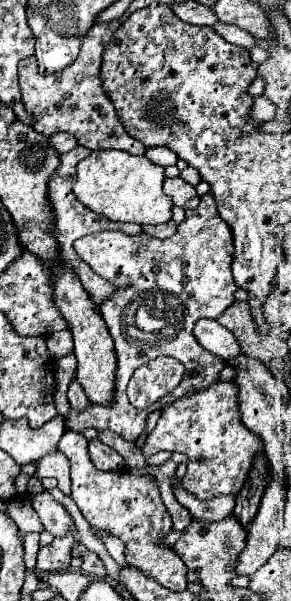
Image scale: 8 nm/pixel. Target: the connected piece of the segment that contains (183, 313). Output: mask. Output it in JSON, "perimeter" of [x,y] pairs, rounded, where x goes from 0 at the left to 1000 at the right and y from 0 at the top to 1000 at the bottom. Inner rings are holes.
{"perimeter":[[[732,321],[691,324],[691,338],[670,348],[636,351],[636,364],[615,371],[601,391],[581,398],[533,398],[519,391],[430,391],[416,384],[340,384],[292,391],[258,401],[258,418],[271,428],[354,464],[402,471],[395,494],[354,504],[347,527],[368,537],[375,557],[395,567],[402,584],[402,634],[395,634],[395,667],[381,677],[313,674],[285,687],[237,687],[230,714],[285,717],[299,710],[381,714],[430,734],[471,734],[498,724],[505,694],[526,684],[553,684],[595,667],[643,657],[656,647],[698,651],[753,637],[753,621],[773,611],[759,594],[711,587],[684,577],[663,561],[663,541],[691,527],[746,531],[814,484],[794,458],[794,381],[753,361]],[[581,591],[636,607],[636,627],[595,654],[553,661],[505,684],[450,677],[436,664],[436,637],[471,611],[546,594]]]}

